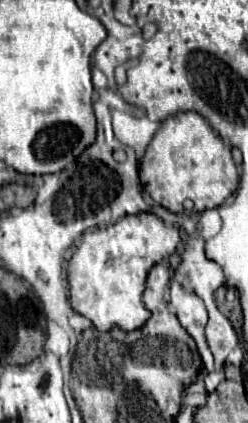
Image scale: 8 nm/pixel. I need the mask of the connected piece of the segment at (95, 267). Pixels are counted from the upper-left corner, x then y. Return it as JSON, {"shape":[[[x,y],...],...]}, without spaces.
{"shape":[[[155,214],[125,216],[107,228],[83,232],[81,244],[73,248],[67,262],[69,300],[73,310],[89,318],[101,332],[113,326],[125,332],[141,328],[149,318],[149,310],[141,300],[145,276],[153,264],[159,264],[175,252],[179,240],[179,230],[165,226]]]}

